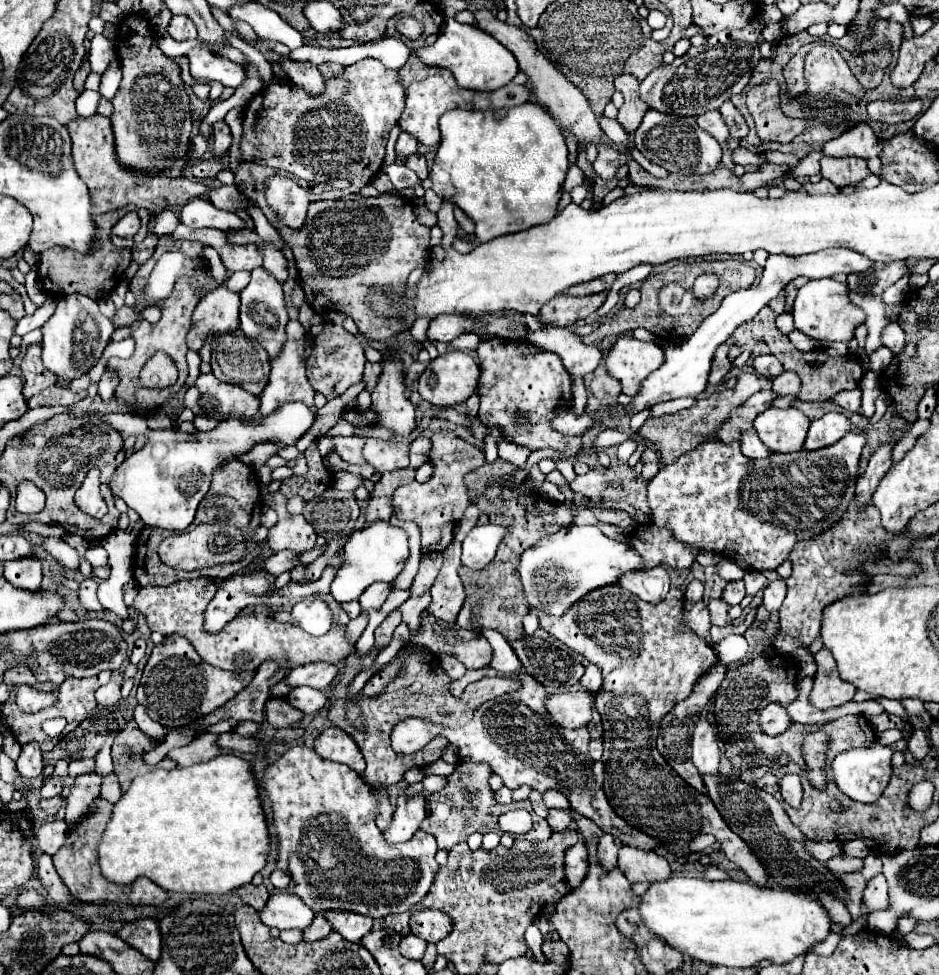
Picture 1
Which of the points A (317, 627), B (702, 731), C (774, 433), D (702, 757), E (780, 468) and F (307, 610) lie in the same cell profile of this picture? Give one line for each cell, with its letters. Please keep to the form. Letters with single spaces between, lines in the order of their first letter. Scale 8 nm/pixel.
A F
B D
C
E

